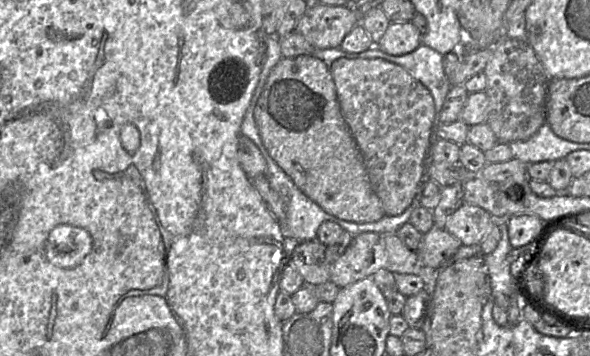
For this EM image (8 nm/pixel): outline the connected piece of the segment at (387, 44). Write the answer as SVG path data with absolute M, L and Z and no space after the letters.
M391 22L377 46L383 52L400 56L416 50L422 44L422 34L411 22Z

